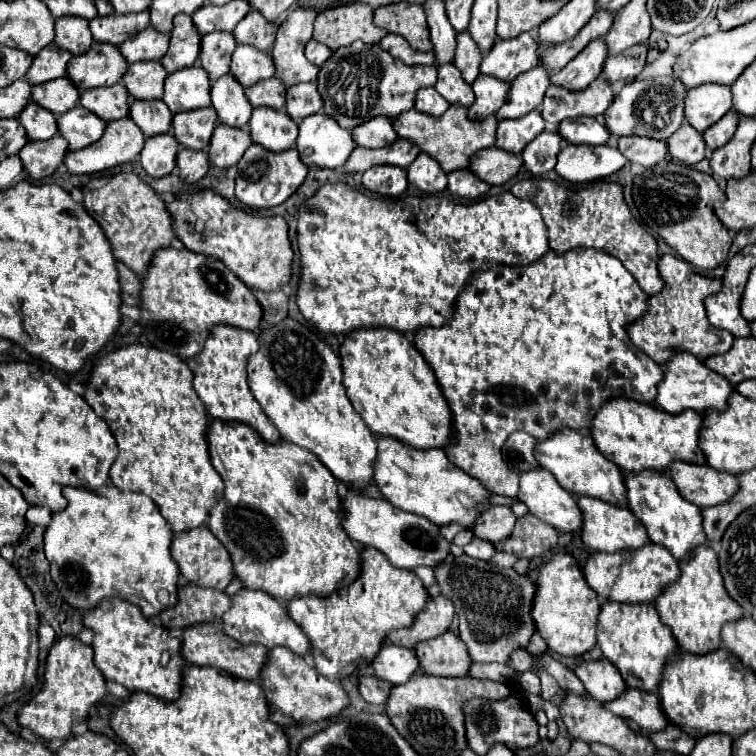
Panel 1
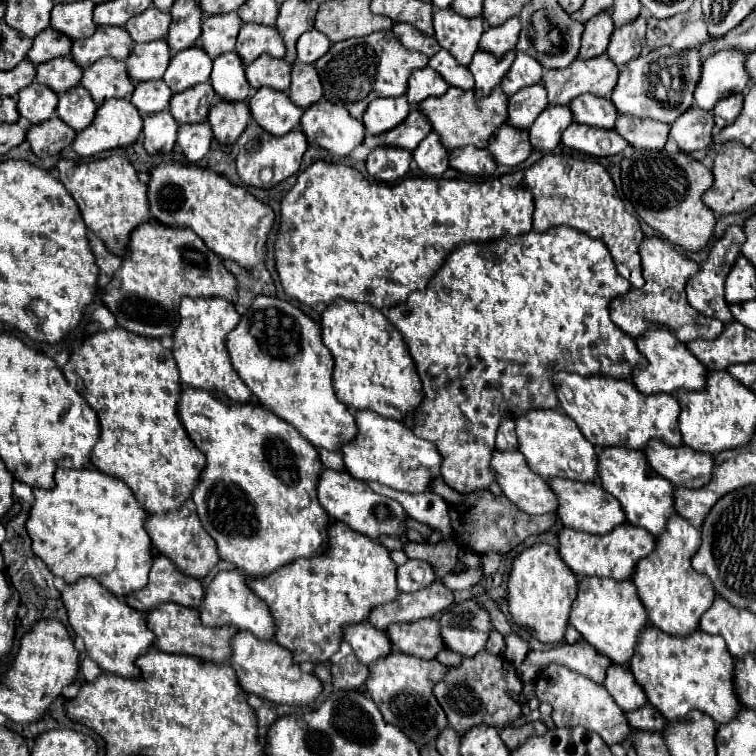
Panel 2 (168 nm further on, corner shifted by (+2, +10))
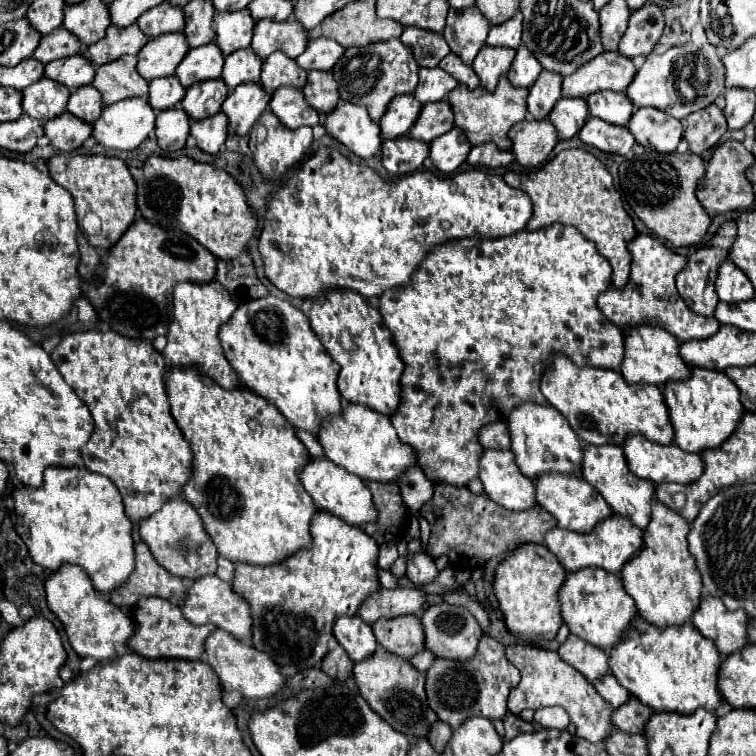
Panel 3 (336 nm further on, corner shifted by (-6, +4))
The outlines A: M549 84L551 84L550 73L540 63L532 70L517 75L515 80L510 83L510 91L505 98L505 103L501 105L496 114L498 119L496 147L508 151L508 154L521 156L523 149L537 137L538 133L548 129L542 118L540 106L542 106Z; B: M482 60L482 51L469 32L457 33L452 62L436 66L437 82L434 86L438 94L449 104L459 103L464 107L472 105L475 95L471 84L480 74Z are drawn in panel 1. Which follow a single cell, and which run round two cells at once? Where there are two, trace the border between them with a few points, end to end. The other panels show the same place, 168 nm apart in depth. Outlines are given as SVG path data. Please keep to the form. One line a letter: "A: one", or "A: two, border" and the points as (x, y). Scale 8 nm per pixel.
A: two, border (539, 108), (533, 109), (521, 117), (498, 120)
B: two, border (452, 62), (461, 76), (470, 84)

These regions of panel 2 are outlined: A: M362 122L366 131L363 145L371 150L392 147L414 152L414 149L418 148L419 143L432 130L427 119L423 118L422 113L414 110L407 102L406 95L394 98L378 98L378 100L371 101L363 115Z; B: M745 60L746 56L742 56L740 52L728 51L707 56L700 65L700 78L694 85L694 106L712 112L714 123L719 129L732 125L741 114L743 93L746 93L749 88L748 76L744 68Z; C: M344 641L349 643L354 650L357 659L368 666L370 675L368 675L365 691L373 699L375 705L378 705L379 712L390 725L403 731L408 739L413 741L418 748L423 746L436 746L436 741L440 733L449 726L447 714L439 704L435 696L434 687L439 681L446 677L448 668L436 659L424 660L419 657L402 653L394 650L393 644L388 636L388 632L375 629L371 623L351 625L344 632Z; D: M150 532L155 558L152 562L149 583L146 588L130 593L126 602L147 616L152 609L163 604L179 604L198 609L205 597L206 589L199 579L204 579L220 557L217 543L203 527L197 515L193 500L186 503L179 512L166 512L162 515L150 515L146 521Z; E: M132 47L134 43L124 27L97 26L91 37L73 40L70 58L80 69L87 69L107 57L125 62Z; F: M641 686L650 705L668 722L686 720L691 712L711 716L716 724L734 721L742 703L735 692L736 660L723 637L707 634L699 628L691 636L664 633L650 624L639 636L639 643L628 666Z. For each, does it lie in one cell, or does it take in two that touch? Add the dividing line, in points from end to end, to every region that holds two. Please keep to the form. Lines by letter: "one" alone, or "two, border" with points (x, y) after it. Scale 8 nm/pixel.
A: two, border (413, 109), (394, 127), (378, 134), (366, 134)
B: two, border (742, 94), (735, 93), (725, 96), (712, 111)
C: two, border (394, 650), (384, 659), (376, 660), (367, 665)
D: two, border (155, 553), (166, 556), (182, 572), (198, 579)
E: one
F: one

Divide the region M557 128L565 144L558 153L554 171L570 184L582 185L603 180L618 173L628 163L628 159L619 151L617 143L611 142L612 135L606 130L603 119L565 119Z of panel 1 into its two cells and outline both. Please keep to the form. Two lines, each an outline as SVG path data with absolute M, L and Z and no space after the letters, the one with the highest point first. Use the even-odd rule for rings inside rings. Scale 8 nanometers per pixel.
M600 118L565 119L557 128L564 142L573 145L599 146L612 141L612 135L606 130L603 119Z
M566 142L558 153L554 171L570 184L582 185L614 175L627 163L615 142L599 146Z

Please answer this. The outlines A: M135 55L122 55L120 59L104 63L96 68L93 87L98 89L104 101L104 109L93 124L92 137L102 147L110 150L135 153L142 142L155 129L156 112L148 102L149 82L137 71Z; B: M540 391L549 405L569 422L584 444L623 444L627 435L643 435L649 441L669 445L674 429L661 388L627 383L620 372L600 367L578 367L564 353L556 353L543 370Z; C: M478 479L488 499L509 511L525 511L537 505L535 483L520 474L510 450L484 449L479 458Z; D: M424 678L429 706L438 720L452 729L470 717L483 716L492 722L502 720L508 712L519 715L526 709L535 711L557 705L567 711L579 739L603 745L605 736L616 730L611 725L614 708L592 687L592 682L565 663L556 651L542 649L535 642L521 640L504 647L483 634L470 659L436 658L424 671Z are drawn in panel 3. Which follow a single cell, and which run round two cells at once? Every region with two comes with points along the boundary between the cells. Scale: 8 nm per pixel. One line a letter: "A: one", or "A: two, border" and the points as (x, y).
A: two, border (147, 98), (144, 96), (122, 98), (104, 106)
B: one
C: one
D: two, border (504, 647), (505, 658), (519, 674), (519, 680), (506, 700), (508, 711)

